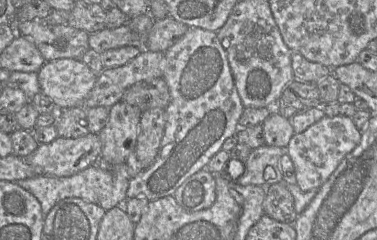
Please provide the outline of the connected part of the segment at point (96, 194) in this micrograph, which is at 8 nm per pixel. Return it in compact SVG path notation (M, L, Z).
M98 162L72 176L35 175L27 179L18 180L16 183L37 198L41 205L42 213L45 216L56 203L70 197L81 198L86 202L97 204L106 211L116 206L122 206L127 199L126 193L129 180L128 164L107 167Z

